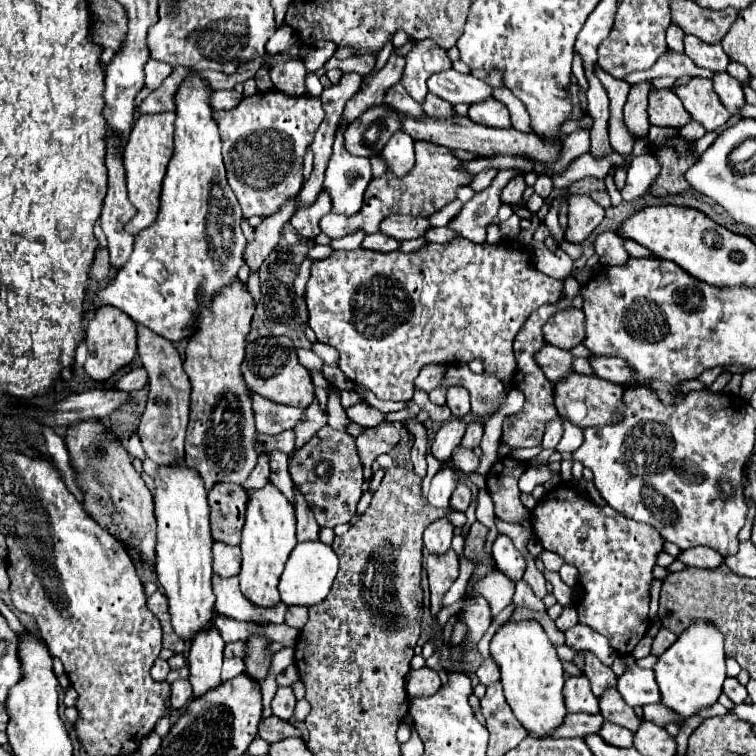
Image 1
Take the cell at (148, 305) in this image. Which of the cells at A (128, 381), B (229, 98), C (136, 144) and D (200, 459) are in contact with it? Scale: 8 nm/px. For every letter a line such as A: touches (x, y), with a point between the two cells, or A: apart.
A: apart
B: touches (211, 101)
C: touches (164, 176)
D: touches (197, 320)

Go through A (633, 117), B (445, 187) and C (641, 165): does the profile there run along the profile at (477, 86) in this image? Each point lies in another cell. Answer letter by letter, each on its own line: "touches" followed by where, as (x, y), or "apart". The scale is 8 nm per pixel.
A: apart
B: apart
C: apart

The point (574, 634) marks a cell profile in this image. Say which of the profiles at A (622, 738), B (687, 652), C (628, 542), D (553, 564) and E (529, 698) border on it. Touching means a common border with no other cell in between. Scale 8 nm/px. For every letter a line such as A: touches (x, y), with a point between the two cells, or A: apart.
A: apart
B: apart
C: touches (603, 635)
D: apart
E: touches (558, 655)

